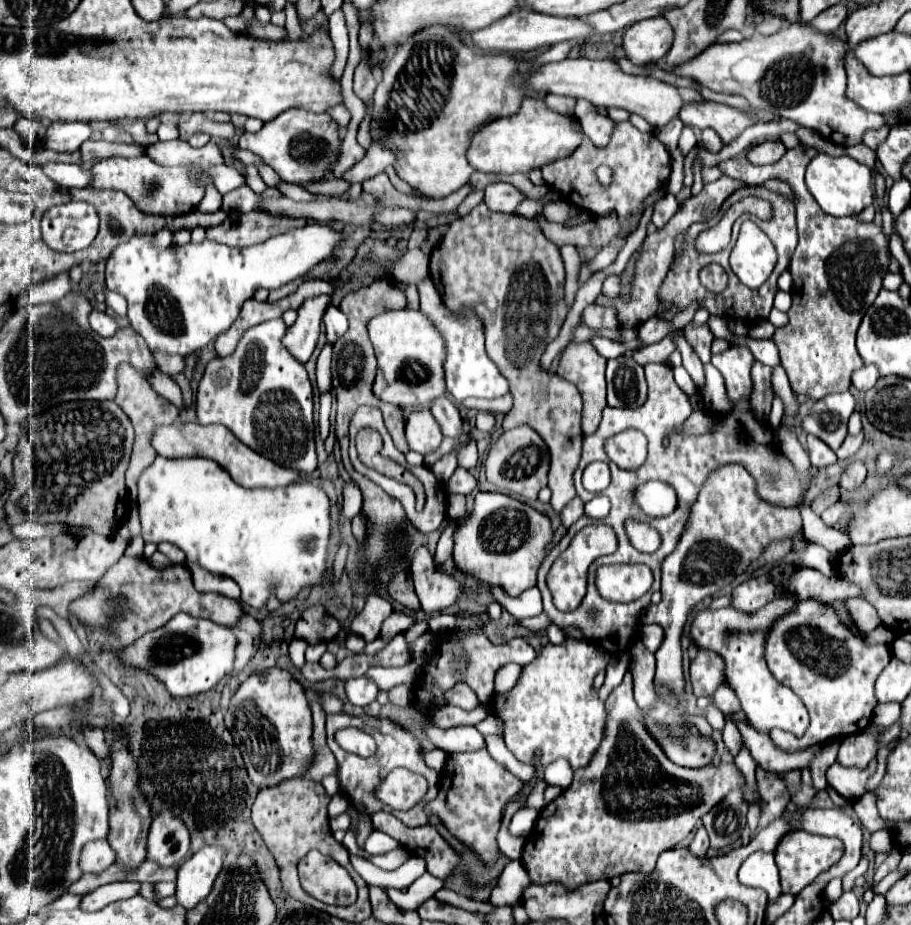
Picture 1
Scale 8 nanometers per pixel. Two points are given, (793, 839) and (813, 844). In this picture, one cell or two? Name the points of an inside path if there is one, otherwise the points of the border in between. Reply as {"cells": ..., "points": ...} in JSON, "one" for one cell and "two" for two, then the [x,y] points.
{"cells":"one","points":[[805,841]]}

